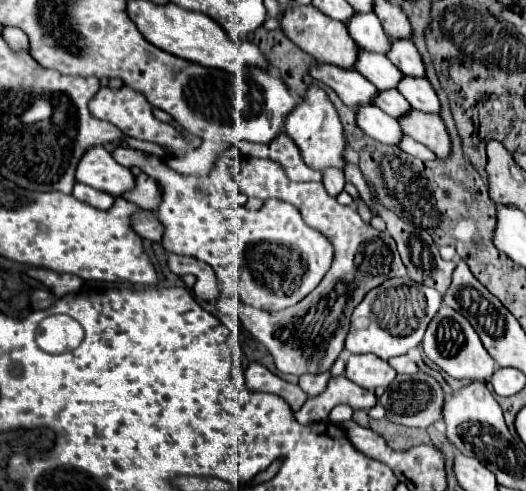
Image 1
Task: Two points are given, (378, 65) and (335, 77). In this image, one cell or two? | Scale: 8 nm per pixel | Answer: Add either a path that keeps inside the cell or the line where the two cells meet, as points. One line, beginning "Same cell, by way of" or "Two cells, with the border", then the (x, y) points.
Two cells, with the border (355, 69), (357, 70), (357, 72), (360, 72), (363, 76), (365, 76), (365, 78), (367, 78), (369, 82), (372, 82), (380, 91)

